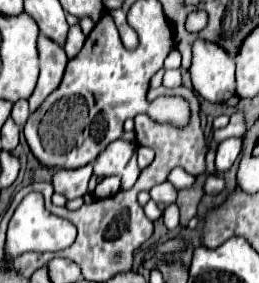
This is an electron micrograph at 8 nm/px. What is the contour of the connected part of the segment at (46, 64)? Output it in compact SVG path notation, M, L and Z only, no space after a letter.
M43 34L39 36L37 48L39 48L39 60L41 60L41 74L39 74L37 88L29 98L31 112L35 112L45 102L45 98L59 88L69 62L65 50L55 42L49 42L49 38L45 38Z

